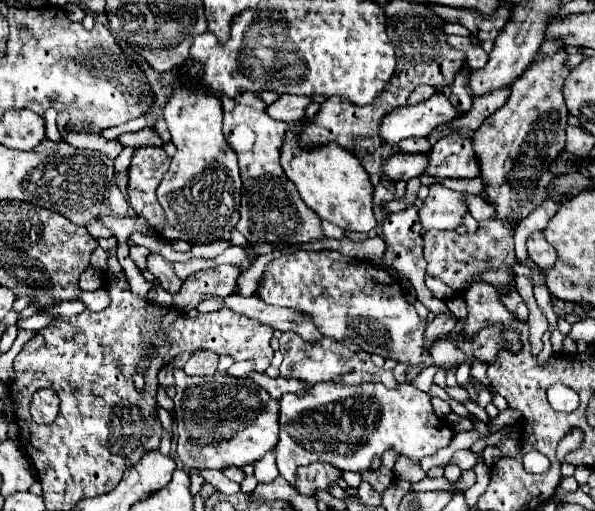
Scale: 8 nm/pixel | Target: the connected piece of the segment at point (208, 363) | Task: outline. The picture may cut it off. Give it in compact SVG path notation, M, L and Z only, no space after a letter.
M195 352L191 360L183 366L185 372L215 372L219 364L219 356L213 352Z

